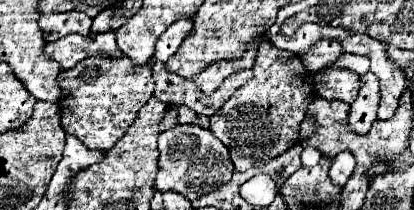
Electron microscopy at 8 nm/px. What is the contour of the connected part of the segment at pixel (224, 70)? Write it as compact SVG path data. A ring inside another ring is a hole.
M265 37L261 39L255 39L253 47L249 47L247 55L239 57L239 59L233 59L233 61L219 61L219 63L211 63L211 67L207 67L201 75L193 77L195 83L201 87L203 93L211 93L219 87L219 83L223 83L223 79L235 71L241 71L241 69L249 69L253 67L253 61L255 61L255 51L257 51L257 43L261 43Z

